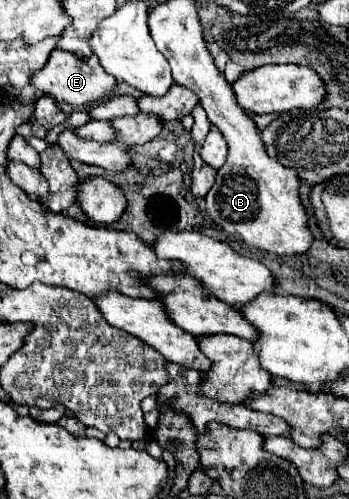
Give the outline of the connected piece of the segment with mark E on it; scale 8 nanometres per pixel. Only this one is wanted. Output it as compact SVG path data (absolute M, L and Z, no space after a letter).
M55 49L47 61L47 65L39 71L39 73L33 73L31 77L31 83L37 87L37 91L57 99L59 103L65 101L65 103L71 103L71 105L89 105L89 103L95 103L95 101L103 101L111 95L111 91L115 89L117 81L115 77L109 77L109 73L103 73L103 67L99 65L99 59L95 55L91 57L85 57L85 59L79 59L75 53L67 53L63 49Z

